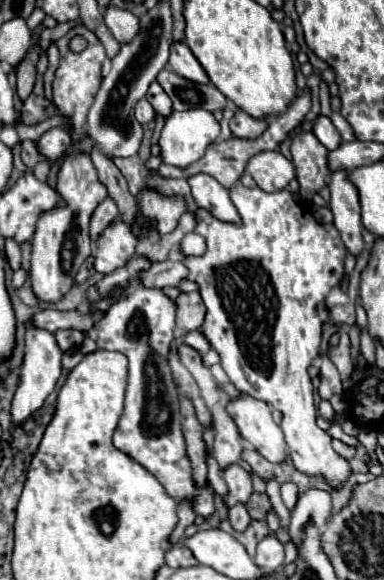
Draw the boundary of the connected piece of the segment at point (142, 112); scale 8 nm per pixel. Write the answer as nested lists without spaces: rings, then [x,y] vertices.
[[[142,98],[138,104],[136,104],[136,120],[140,124],[146,124],[146,122],[152,122],[154,120],[154,108],[150,106],[150,102],[146,98]]]

